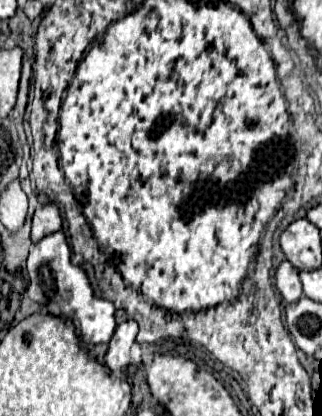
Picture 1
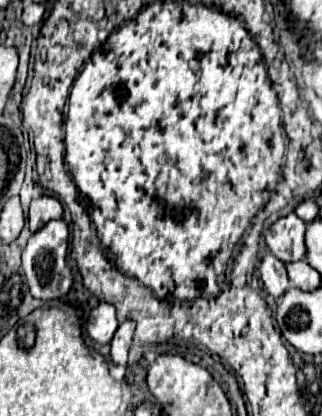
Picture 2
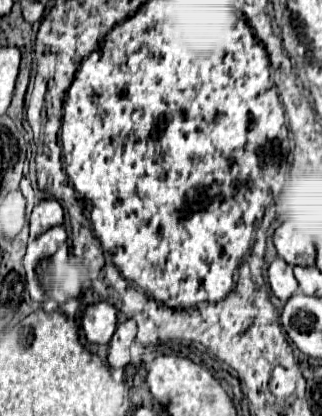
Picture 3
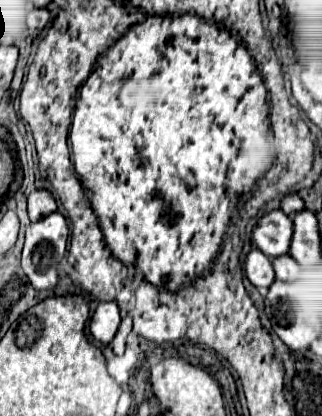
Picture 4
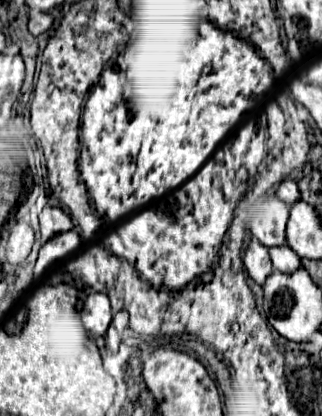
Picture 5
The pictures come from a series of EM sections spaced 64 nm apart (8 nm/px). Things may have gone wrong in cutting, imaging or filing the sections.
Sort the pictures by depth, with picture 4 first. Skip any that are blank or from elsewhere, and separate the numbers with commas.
4, 5, 2, 3, 1

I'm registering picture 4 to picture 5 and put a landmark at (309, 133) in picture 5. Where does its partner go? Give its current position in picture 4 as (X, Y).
(321, 150)

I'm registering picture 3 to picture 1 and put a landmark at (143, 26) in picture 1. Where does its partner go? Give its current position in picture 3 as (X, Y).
(143, 26)

